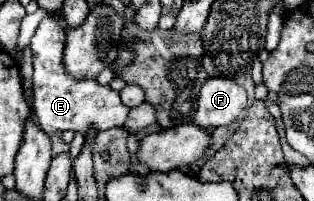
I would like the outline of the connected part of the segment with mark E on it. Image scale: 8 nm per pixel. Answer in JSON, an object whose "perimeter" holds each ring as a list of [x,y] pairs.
{"perimeter":[[[48,16],[40,22],[30,48],[32,48],[34,114],[38,124],[46,134],[56,134],[64,130],[88,134],[90,130],[110,130],[122,126],[128,118],[128,108],[122,104],[118,92],[110,86],[102,86],[98,80],[76,80],[64,70],[64,40],[66,40],[66,20],[56,20]]]}

